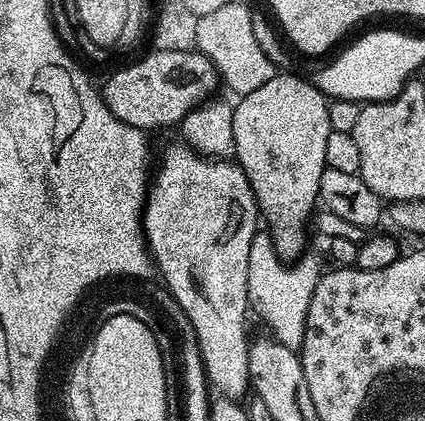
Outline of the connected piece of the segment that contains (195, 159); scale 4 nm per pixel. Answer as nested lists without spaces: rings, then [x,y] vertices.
[[[180,139],[166,146],[161,153],[159,150],[158,164],[148,187],[148,199],[144,203],[144,240],[158,273],[160,269],[159,280],[163,287],[172,294],[193,325],[207,384],[213,390],[216,388],[219,396],[233,399],[243,398],[250,389],[248,264],[250,243],[258,235],[256,221],[258,225],[256,196],[242,167],[235,160],[205,157]]]

